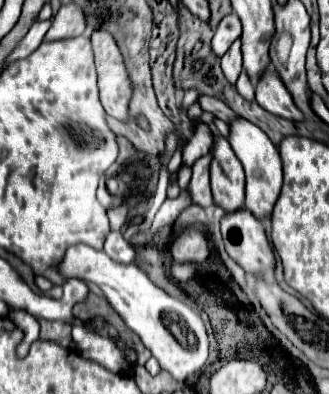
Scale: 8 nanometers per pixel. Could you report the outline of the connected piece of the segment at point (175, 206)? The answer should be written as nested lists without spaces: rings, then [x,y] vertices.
[[[182,190],[180,196],[174,198],[174,200],[166,200],[160,206],[160,210],[158,210],[158,214],[156,214],[154,222],[152,222],[152,232],[158,232],[158,228],[162,228],[162,226],[172,226],[176,222],[176,218],[178,218],[180,210],[184,210],[188,206],[192,206],[192,198],[190,198],[188,190]]]

